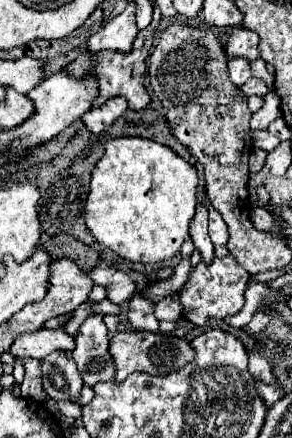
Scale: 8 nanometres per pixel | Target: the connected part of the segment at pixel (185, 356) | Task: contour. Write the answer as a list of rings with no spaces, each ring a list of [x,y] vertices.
[[[119,332],[111,336],[111,356],[115,362],[115,382],[123,382],[133,372],[147,372],[153,376],[167,376],[169,372],[179,370],[181,366],[189,364],[193,360],[191,344],[183,338],[175,336],[163,336],[153,332]]]

